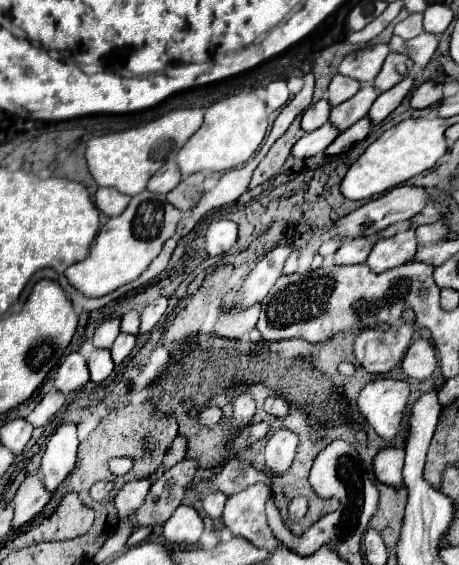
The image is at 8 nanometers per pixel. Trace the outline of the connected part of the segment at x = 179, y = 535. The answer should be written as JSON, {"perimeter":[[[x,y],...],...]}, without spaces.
{"perimeter":[[[180,506],[164,524],[164,538],[172,544],[196,544],[204,530],[200,514],[192,506]]]}

